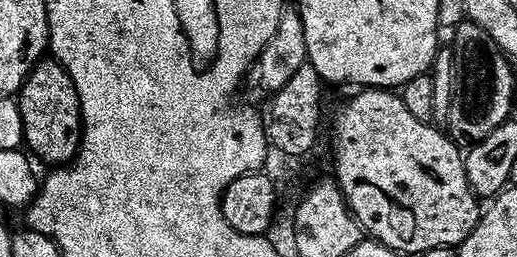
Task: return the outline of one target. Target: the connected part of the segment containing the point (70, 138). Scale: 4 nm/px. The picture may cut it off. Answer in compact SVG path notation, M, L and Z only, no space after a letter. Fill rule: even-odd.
M54 57L40 59L29 73L29 77L25 77L21 89L17 92L17 102L21 109L26 150L36 160L39 158L47 163L55 163L51 165L70 163L79 152L79 139L83 135L83 118L79 116L77 89L63 64Z

